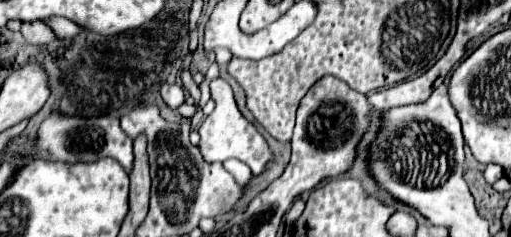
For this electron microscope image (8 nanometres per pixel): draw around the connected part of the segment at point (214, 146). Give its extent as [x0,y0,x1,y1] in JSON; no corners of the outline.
[199,79,273,177]

